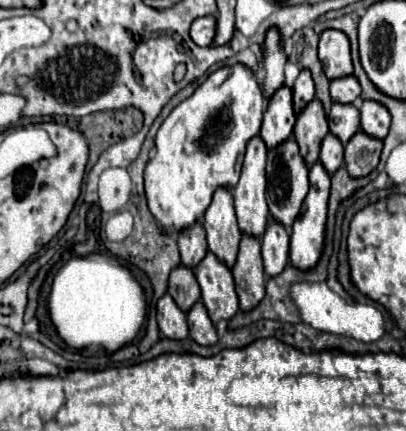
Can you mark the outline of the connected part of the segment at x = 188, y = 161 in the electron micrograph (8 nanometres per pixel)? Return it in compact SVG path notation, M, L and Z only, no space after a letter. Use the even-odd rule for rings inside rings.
M235 64L223 66L209 74L209 78L167 116L167 120L161 124L157 132L157 152L145 168L145 194L149 210L167 234L179 232L195 224L195 220L201 220L211 202L213 192L219 186L235 186L235 180L239 180L247 140L259 134L263 112L265 94L257 84L255 74L247 66Z

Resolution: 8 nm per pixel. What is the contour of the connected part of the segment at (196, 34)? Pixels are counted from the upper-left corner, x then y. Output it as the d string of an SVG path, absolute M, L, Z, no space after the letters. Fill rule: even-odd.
M203 16L197 18L191 26L191 40L197 46L211 46L213 38L215 38L215 30L217 30L217 20L215 16Z

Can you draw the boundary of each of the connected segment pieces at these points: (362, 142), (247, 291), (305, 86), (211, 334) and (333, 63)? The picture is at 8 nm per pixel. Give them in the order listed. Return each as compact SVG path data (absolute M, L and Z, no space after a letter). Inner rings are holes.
M359 130L345 146L345 162L351 176L361 178L367 176L379 164L383 142Z
M249 234L241 236L237 262L233 264L233 276L241 310L251 310L255 304L259 304L259 300L263 300L263 284L265 284L259 238Z
M307 68L301 70L301 74L297 76L295 84L293 84L293 104L295 104L295 112L303 110L307 102L311 102L315 98L315 86L313 86L313 78L311 72Z
M197 302L191 306L191 310L187 312L187 322L189 322L189 336L201 344L201 346L211 346L217 342L217 332L215 332L215 324L211 322L207 308L203 306L203 302Z
M323 30L319 40L319 60L329 80L335 76L349 76L353 72L349 38L341 30Z

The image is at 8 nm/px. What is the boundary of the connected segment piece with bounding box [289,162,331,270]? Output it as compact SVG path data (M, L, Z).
M315 162L309 170L309 194L303 200L303 208L301 214L297 216L297 220L291 226L291 248L289 248L289 258L291 264L301 268L301 270L309 270L317 264L319 256L321 256L321 248L323 248L323 238L325 238L325 220L327 220L327 200L329 200L329 186L331 186L331 178L325 170L325 166L321 162Z

